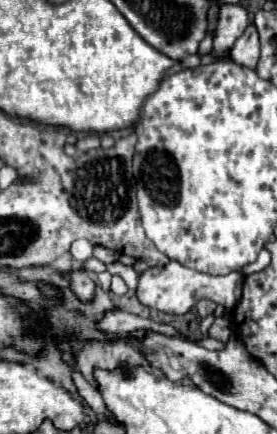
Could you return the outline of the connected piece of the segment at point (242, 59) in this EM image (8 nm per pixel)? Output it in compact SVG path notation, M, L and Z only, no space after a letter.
M253 24L247 26L247 30L243 32L243 36L233 44L231 48L231 60L247 66L247 68L255 68L257 60L259 60L259 36Z

